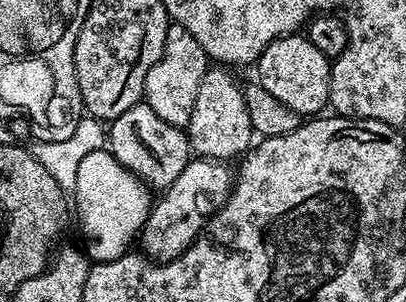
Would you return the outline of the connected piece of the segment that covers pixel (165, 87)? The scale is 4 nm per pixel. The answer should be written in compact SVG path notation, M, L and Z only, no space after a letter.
M171 22L164 36L162 59L152 64L146 77L145 105L150 106L160 120L168 120L168 124L173 126L189 127L192 106L196 104L196 92L200 92L200 80L204 80L206 69L208 59L204 48L200 48L198 41L180 24Z

